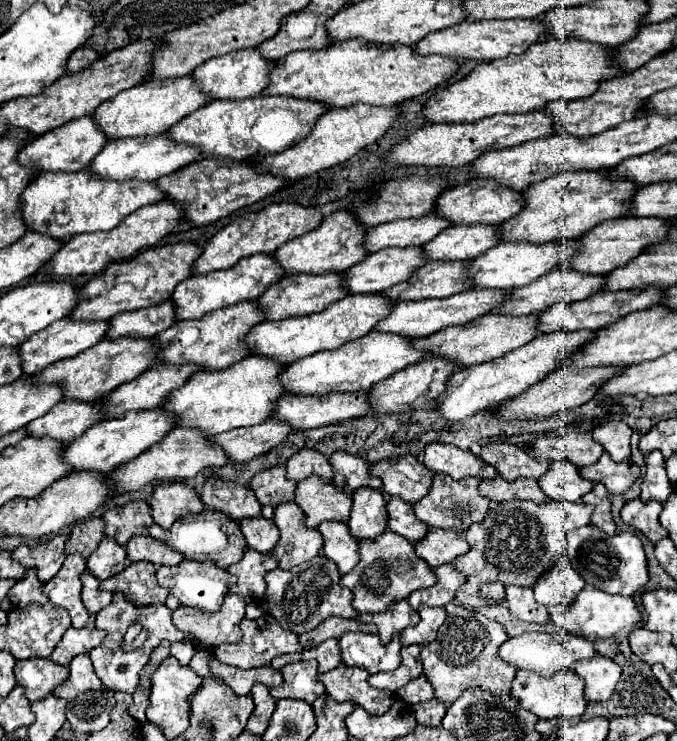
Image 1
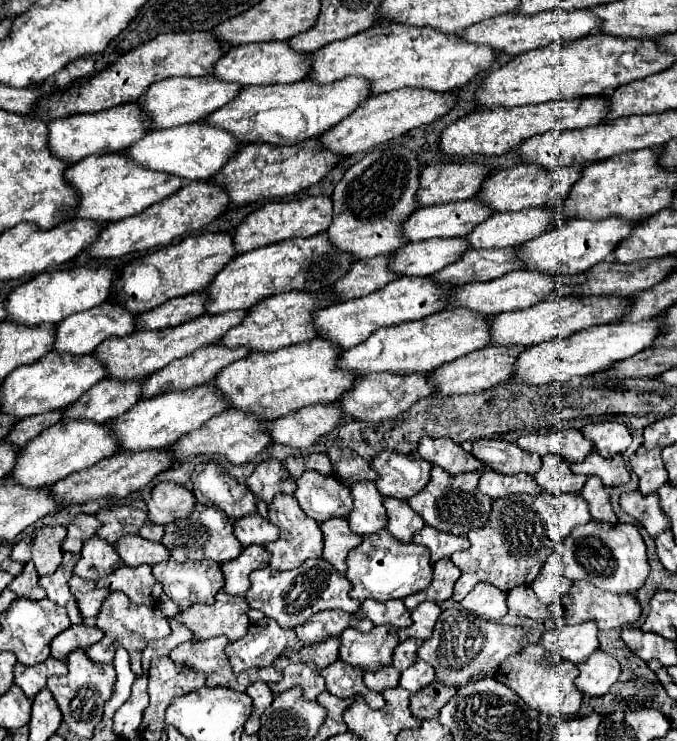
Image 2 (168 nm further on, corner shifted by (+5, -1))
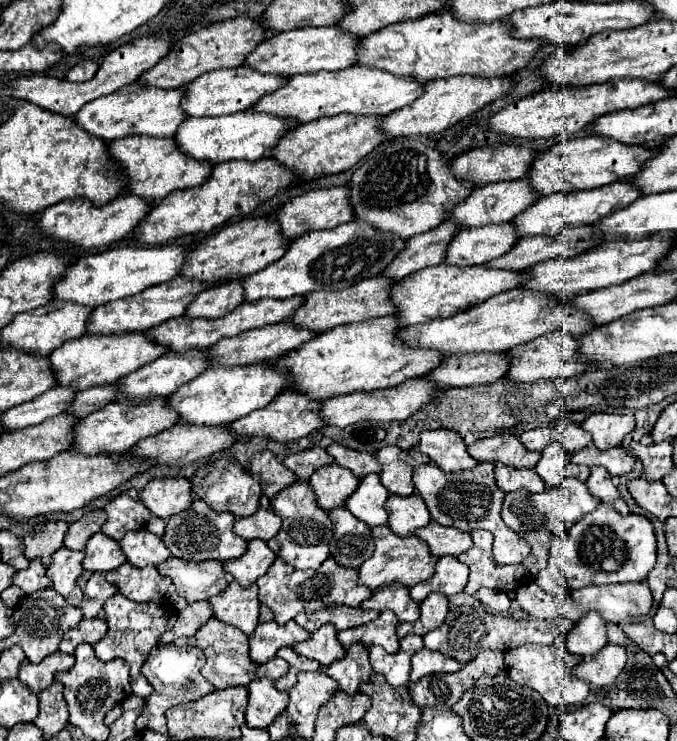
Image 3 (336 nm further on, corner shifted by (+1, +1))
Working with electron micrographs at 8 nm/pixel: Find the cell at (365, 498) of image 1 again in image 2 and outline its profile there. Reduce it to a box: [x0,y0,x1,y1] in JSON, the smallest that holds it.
[347,482,387,536]

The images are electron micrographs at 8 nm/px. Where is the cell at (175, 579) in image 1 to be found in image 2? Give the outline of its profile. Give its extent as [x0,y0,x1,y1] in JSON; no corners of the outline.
[153,560,225,610]

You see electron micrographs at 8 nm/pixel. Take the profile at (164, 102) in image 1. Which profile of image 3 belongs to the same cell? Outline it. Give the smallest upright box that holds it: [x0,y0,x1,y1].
[181,66,285,116]

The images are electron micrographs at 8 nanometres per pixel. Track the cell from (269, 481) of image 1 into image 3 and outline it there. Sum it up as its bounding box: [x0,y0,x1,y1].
[251,452,297,498]

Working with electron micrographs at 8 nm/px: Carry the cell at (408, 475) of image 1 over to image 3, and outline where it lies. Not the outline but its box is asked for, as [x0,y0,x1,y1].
[375,446,429,496]

